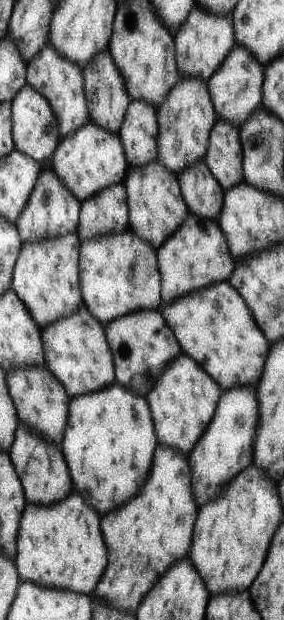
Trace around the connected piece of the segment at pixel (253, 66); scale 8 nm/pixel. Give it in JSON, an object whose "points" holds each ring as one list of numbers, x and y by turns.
{"points":[[235,44,228,58,220,64,207,82,216,120,226,120,240,128,250,118,250,114,262,104,264,72,265,66,260,64,260,60,256,60,250,50,246,50,242,44]]}

